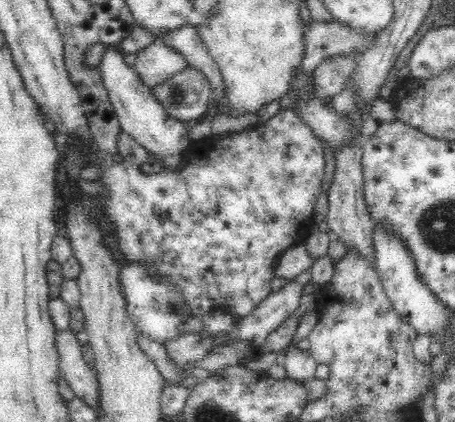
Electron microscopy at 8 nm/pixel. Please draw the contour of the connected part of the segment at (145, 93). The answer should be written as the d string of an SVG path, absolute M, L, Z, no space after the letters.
M109 45L103 50L101 63L97 67L121 129L137 140L147 153L156 155L161 161L161 169L169 168L170 171L175 171L175 168L183 165L183 152L191 142L186 124L165 111L160 101L152 94L152 89L141 81L135 68L125 63L124 54L118 46Z

